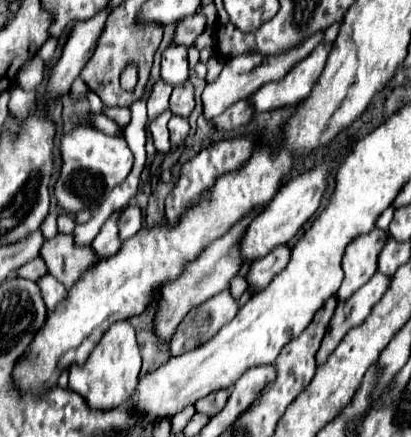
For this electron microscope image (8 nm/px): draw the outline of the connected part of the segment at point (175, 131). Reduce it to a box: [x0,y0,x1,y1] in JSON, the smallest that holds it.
[168,115,190,147]

